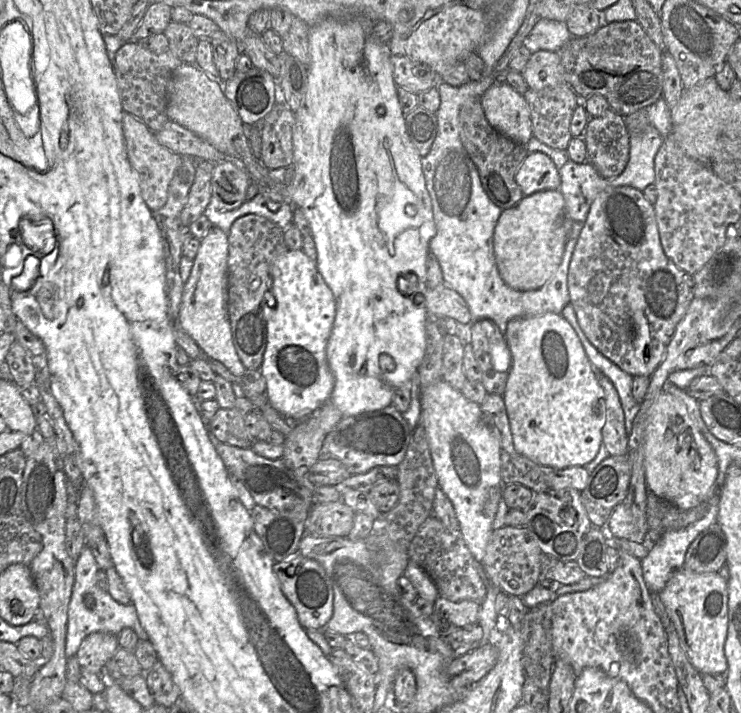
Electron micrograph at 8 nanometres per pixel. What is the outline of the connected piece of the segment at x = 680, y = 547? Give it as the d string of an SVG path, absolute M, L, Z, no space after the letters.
M719 494L709 499L709 510L704 517L680 529L665 531L651 546L648 555L641 559L644 581L651 593L659 593L667 581L683 568L686 552L695 538L717 522Z

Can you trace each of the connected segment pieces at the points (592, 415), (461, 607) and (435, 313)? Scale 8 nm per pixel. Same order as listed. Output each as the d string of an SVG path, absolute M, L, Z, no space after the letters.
M561 314L514 318L507 324L505 341L511 354L511 366L502 396L516 451L555 470L586 466L595 458L602 444L606 406L596 371L574 329Z
M438 597L434 603L431 616L439 631L447 631L451 627L465 627L478 622L480 604L473 601L452 602Z
M445 284L426 289L425 294L417 294L415 303L424 305L430 318L453 319L462 325L471 323L471 315L467 303L454 290Z

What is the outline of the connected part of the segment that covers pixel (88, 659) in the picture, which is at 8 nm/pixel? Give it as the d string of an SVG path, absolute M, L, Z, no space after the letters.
M95 632L81 642L75 657L81 668L89 672L99 672L118 648L118 636L105 632Z

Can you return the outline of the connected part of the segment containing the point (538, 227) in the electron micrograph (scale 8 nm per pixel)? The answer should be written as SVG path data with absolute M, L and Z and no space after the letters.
M559 189L524 196L512 208L503 210L493 236L495 262L503 282L516 291L537 290L548 282L561 263L571 222L566 218Z

